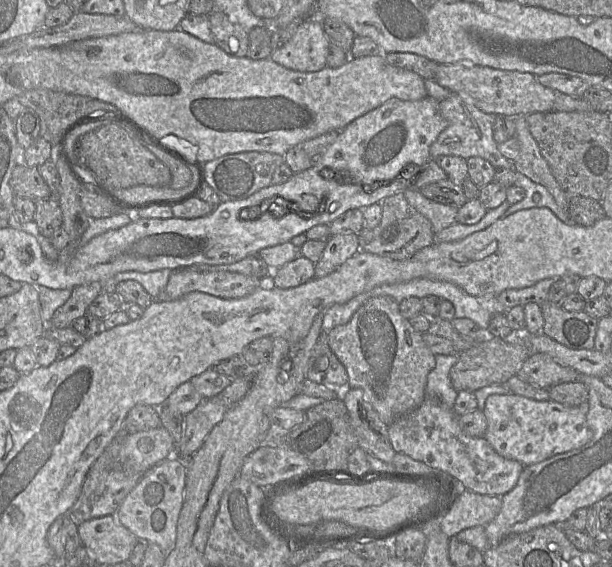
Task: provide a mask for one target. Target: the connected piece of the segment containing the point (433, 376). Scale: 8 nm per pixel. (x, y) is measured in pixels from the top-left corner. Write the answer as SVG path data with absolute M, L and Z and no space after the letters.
M458 354L436 355L435 367L429 372L426 383L426 398L438 398L453 409L458 391L453 387L450 370L458 361Z

